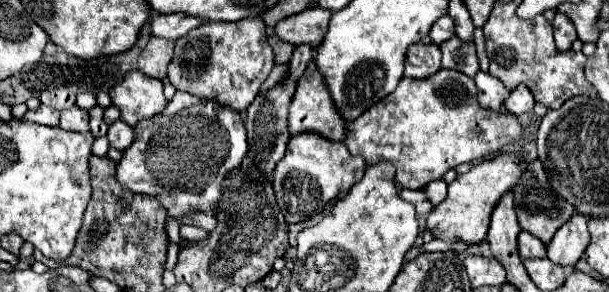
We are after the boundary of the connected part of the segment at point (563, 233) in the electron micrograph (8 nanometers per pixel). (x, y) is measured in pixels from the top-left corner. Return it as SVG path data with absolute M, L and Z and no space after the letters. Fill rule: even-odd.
M576 212L572 214L572 218L562 224L552 242L546 246L548 248L548 258L560 266L574 266L582 252L586 250L588 246L588 230L586 230L586 218L584 216L578 216Z

